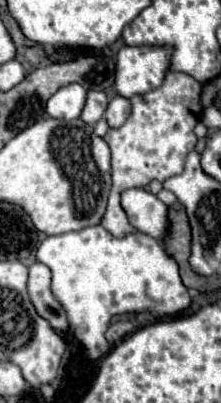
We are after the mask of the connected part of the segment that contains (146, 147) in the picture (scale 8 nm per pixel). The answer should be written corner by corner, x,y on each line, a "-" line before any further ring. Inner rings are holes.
170,70
164,78
164,84
142,94
132,96
132,112
122,128
110,128
104,136
112,150
112,190
108,198
106,214
102,216
102,226
114,234
124,236
134,232
126,220
126,212
120,204
120,196
126,188
146,188
152,180
168,180
184,168
186,154
194,150
198,138
194,126
202,118
200,104
202,84
190,74

